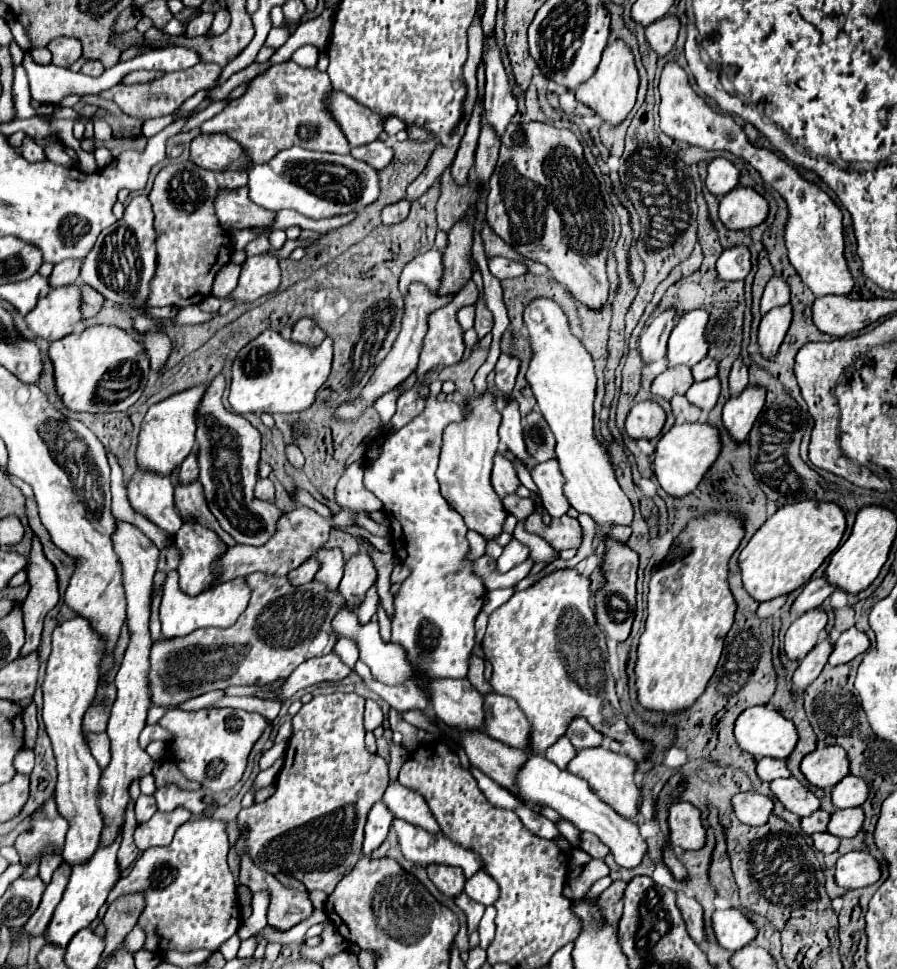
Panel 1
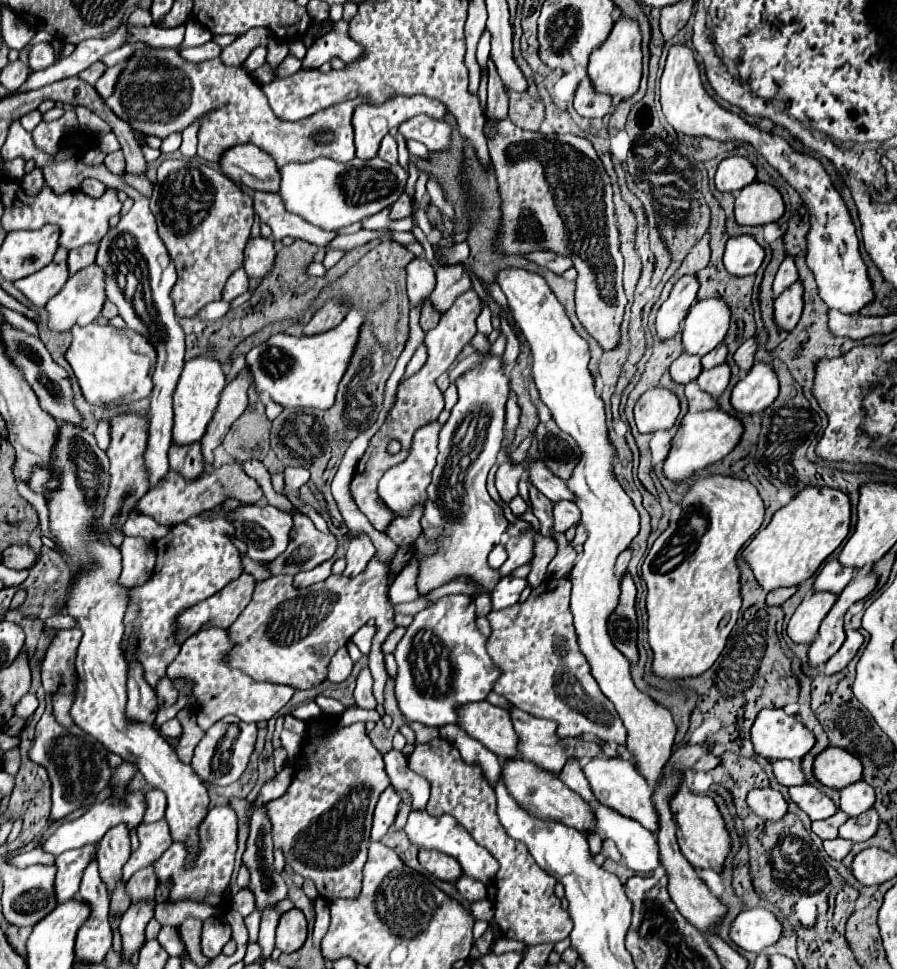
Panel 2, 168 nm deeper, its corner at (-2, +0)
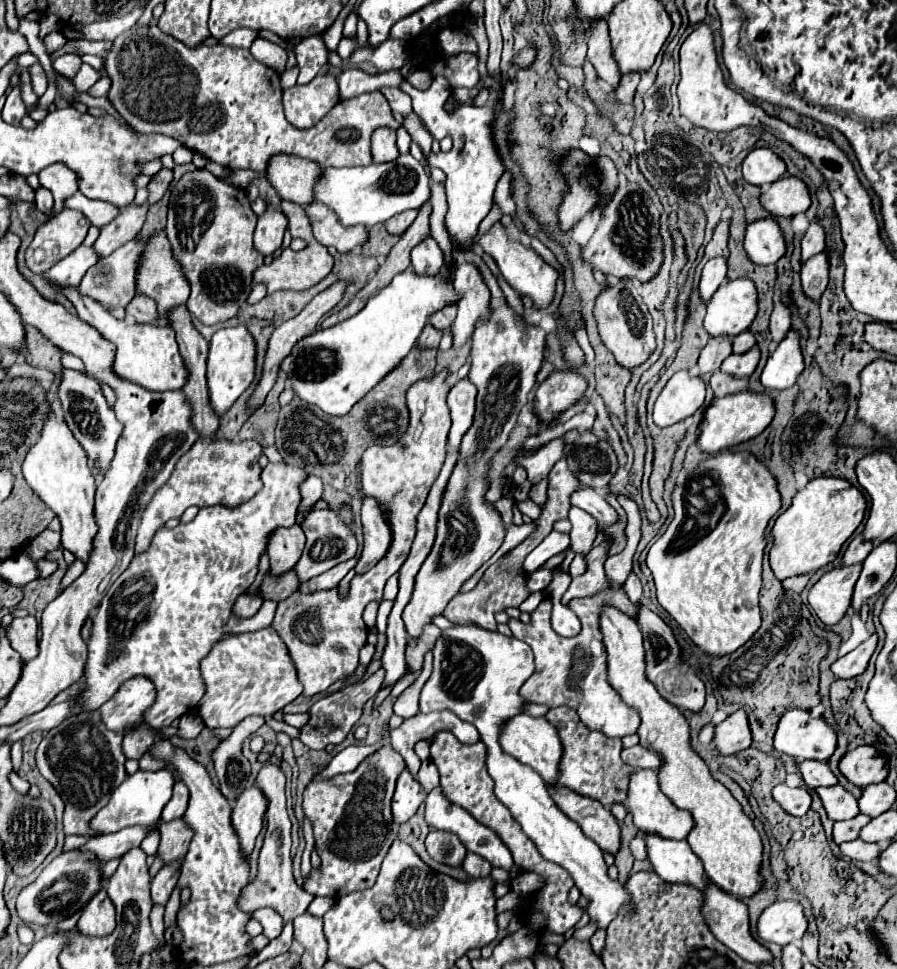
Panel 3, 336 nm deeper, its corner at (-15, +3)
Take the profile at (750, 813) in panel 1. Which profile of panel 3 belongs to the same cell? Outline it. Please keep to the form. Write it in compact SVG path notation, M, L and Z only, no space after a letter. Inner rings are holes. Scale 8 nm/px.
M779 784L773 788L773 798L791 816L803 816L811 808L811 794L807 788L789 788L787 784Z

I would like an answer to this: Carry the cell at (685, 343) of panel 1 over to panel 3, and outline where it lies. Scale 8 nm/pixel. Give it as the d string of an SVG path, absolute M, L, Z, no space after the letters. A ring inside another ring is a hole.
M737 278L727 280L719 286L719 290L713 294L713 298L707 304L707 316L705 316L705 328L711 336L727 334L729 338L735 338L743 330L751 326L751 322L757 316L757 290L755 284L749 278Z

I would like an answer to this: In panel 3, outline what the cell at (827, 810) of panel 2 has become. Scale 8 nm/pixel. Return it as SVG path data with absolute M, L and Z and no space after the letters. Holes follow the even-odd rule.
M839 784L831 788L817 788L817 794L823 800L827 816L831 820L851 820L859 814L857 798Z

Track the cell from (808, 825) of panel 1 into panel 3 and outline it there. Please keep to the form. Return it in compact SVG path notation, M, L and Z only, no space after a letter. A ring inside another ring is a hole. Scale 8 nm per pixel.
M859 814L851 820L843 820L843 822L835 822L833 826L833 840L835 844L843 844L843 842L851 842L855 838L859 838L859 830L869 822L871 818L865 814Z

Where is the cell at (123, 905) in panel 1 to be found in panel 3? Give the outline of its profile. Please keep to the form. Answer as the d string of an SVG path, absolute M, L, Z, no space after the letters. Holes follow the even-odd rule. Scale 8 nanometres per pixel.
M177 818L171 822L161 822L159 834L161 834L161 844L159 844L157 854L163 858L165 864L187 854L193 834L191 834L191 828L187 826L187 822L183 822L183 818Z

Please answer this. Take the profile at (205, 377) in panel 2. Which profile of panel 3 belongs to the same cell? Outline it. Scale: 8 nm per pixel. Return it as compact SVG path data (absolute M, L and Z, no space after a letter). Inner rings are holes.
M237 324L231 328L221 328L213 334L211 344L209 344L209 358L207 358L207 386L209 386L211 404L217 416L221 416L253 382L255 356L257 356L255 338L247 330L247 326Z

